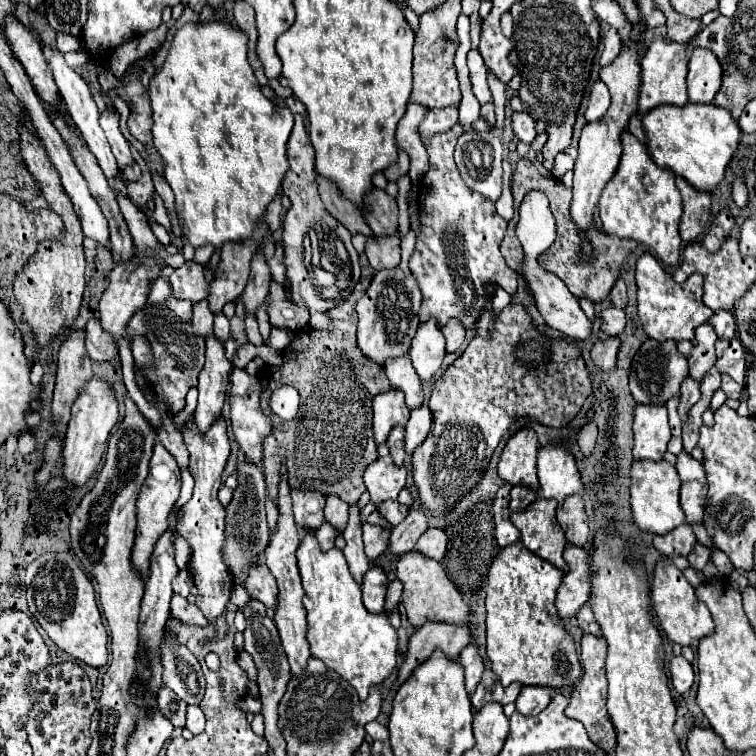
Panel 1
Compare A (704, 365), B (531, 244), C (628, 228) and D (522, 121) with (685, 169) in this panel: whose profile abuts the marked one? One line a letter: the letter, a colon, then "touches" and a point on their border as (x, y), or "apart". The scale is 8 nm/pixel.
A: apart
B: apart
C: touches (656, 163)
D: apart

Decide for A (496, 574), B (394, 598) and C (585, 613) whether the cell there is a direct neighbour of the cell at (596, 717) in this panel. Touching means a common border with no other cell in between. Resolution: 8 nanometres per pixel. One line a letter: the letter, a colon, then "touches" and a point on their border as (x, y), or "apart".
A: touches (582, 670)
B: apart
C: touches (593, 634)

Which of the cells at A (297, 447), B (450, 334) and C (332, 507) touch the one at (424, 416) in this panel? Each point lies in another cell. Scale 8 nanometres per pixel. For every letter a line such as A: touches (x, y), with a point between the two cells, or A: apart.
A: apart
B: apart
C: apart

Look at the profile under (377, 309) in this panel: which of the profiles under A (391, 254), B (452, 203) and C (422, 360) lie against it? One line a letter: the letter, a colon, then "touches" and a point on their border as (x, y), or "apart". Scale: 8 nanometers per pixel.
A: touches (385, 269)
B: touches (421, 297)
C: touches (412, 338)

